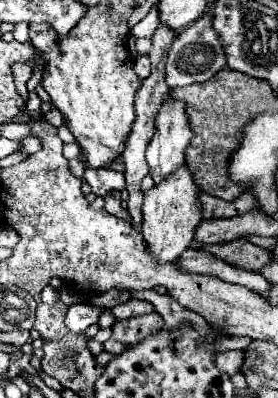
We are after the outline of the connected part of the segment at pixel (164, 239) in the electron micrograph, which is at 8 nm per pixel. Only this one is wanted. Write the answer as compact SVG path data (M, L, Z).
M182 165L162 183L154 185L148 193L144 193L142 223L138 225L138 229L146 241L146 249L160 265L176 261L176 257L190 245L194 229L202 221L198 205L198 189L190 177L192 173L186 169L186 165Z

